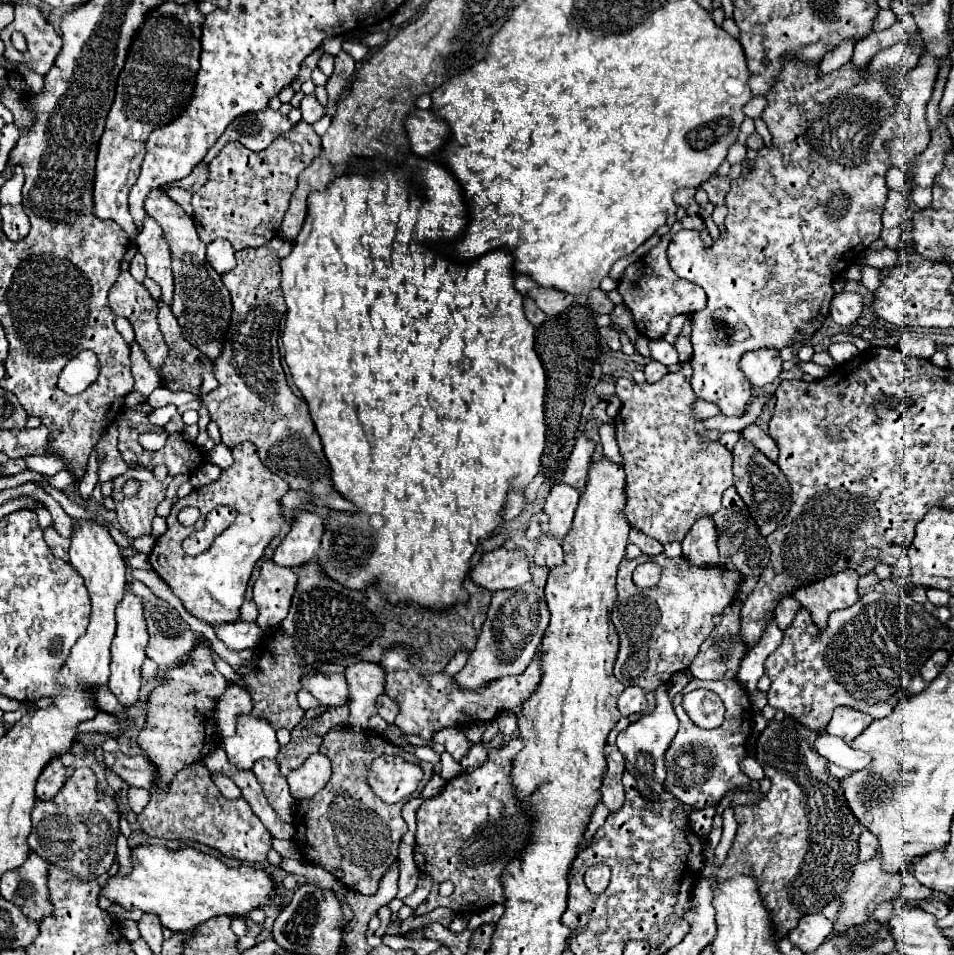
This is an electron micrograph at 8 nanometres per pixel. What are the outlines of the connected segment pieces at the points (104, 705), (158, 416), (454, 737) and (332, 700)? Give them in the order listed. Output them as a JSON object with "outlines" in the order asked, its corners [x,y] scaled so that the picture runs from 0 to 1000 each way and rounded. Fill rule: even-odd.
{"outlines":[[[[105,719],[105,724],[101,724],[101,736],[103,736],[103,742],[111,745],[111,747],[119,747],[119,745],[132,742],[132,740],[128,740],[124,736],[124,732],[115,726],[113,719]]],[[[177,423],[171,427],[162,428],[157,434],[157,443],[172,447],[186,434],[186,426]]],[[[470,761],[470,763],[459,765],[459,768],[455,770],[455,776],[457,776],[457,778],[463,778],[463,780],[468,782],[468,786],[470,786],[478,797],[482,797],[484,793],[488,793],[491,784],[495,782],[495,778],[491,776],[491,772],[488,772],[482,763],[478,763],[478,761]]],[[[333,705],[327,709],[317,709],[317,719],[321,719],[338,738],[354,740],[365,736],[365,713],[361,705]]]]}

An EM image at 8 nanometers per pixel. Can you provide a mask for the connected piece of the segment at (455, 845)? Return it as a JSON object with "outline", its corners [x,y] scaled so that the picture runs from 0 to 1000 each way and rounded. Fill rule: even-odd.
{"outline":[[[535,774],[528,784],[516,784],[505,803],[472,816],[459,832],[442,839],[438,845],[434,904],[453,918],[455,929],[447,943],[434,952],[434,958],[447,958],[457,950],[470,950],[476,956],[495,956],[528,946],[524,916],[549,889],[556,872],[556,858],[549,855],[549,847],[539,835],[535,820],[537,793],[545,782],[545,774]],[[465,923],[476,925],[472,939],[459,937],[459,927]]]}

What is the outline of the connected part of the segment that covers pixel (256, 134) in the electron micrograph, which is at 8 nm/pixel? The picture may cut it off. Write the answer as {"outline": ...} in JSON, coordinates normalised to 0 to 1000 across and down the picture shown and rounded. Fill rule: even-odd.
{"outline":[[[279,112],[277,116],[270,116],[264,120],[252,120],[252,125],[245,125],[239,131],[239,137],[235,137],[235,141],[226,148],[226,152],[233,154],[239,148],[249,146],[262,158],[275,158],[291,141],[296,141],[304,135],[306,135],[306,129],[300,120]]]}

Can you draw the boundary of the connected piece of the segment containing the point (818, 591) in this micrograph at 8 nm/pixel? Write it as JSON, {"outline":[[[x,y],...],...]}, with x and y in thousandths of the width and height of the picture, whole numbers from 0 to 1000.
{"outline":[[[885,596],[855,610],[849,610],[847,615],[834,617],[832,623],[839,629],[839,634],[851,642],[853,652],[860,659],[866,659],[866,650],[872,640],[891,636],[899,629],[901,623],[897,619],[897,613],[899,600],[893,596]]]}

